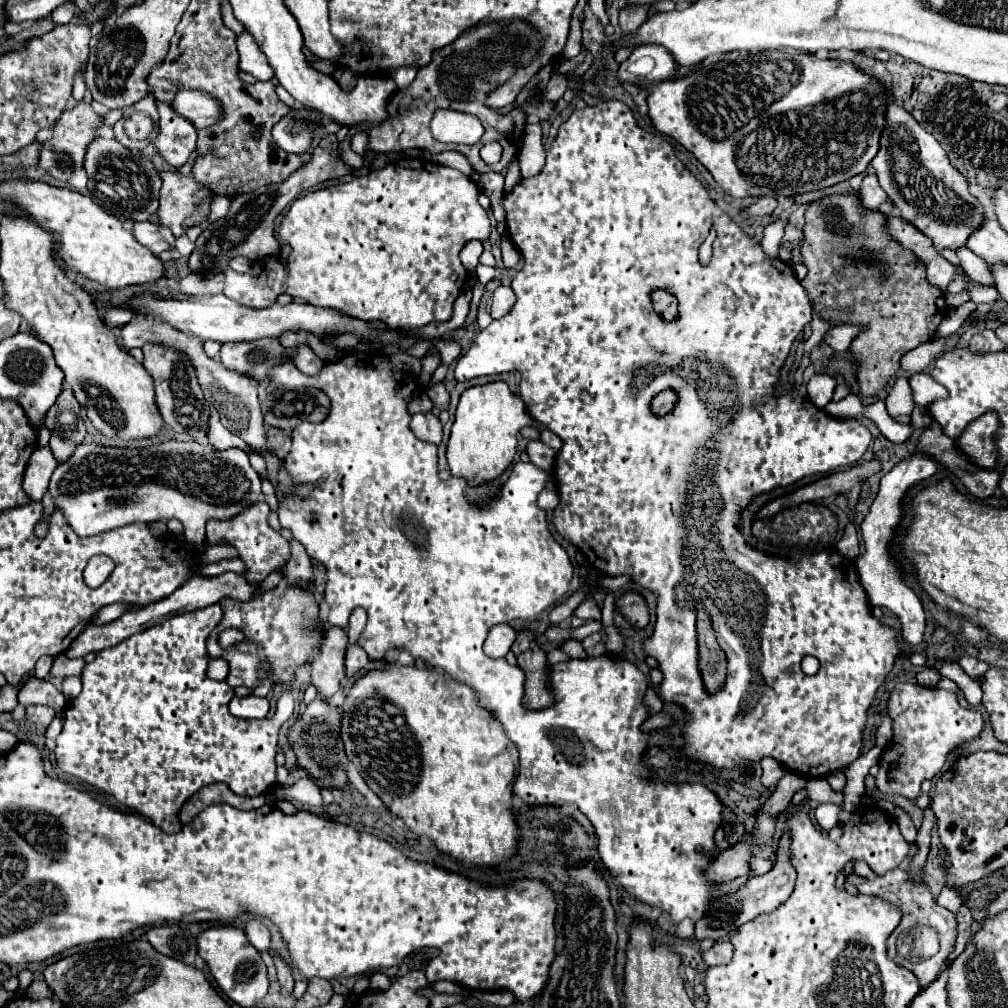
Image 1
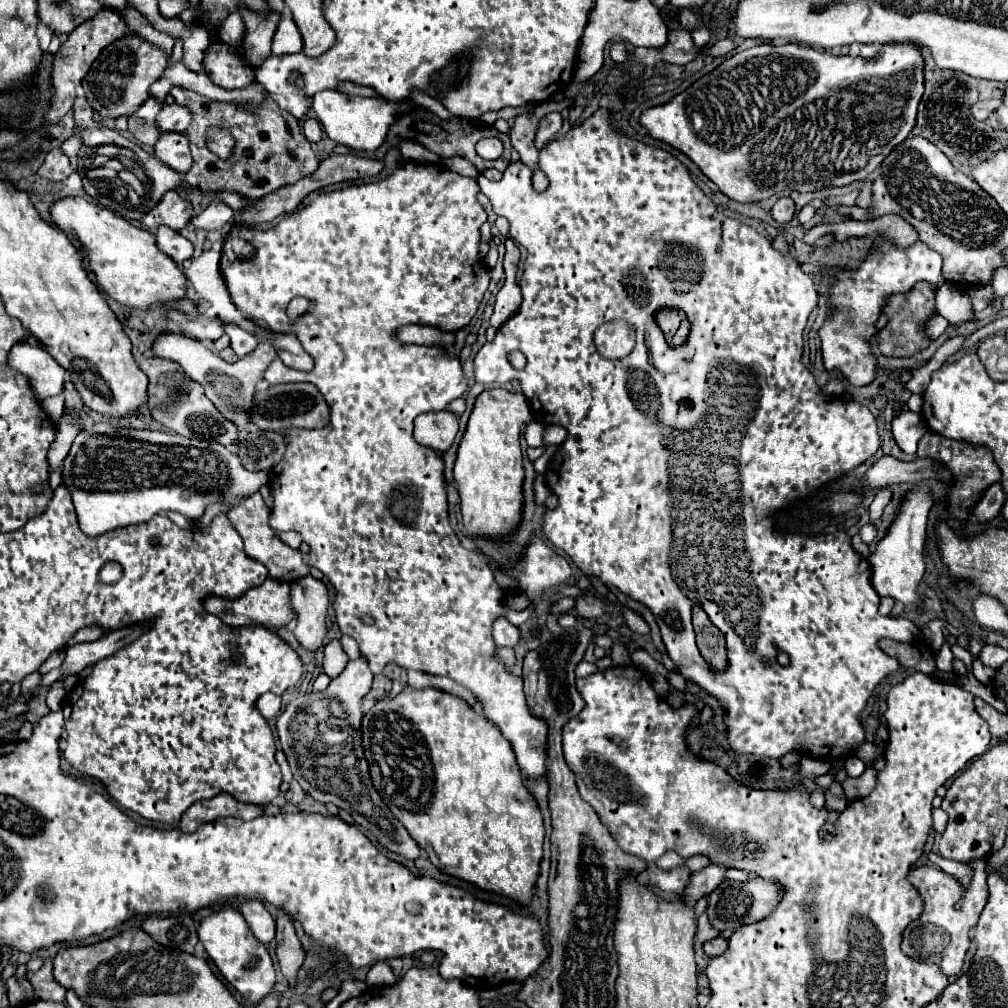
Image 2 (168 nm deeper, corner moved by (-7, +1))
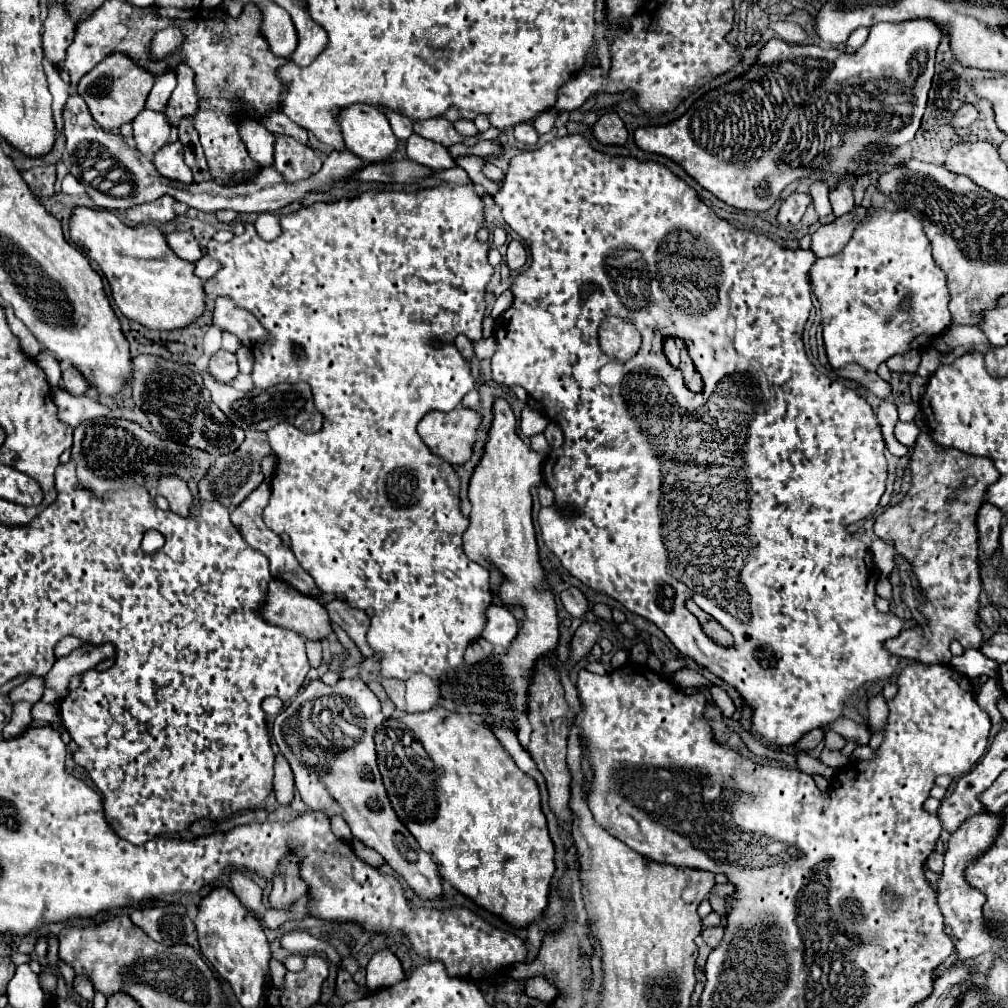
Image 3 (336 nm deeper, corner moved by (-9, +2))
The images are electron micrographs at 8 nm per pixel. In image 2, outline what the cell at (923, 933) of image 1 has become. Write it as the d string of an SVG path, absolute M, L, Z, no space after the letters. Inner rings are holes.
M973 860L969 862L975 868L975 876L969 888L963 888L963 908L957 910L955 902L961 898L961 884L941 872L941 870L931 870L931 866L917 866L911 868L907 874L907 880L915 886L919 896L923 898L923 914L911 922L905 932L903 932L903 942L901 950L909 958L915 958L919 962L935 962L943 970L945 976L955 976L961 972L967 948L969 948L969 928L977 924L979 914L989 898L987 890L987 874L985 874L985 860Z

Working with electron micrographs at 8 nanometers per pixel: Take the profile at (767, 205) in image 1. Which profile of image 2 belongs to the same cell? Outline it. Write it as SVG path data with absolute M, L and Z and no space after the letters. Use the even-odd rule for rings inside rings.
M787 196L779 198L779 200L773 204L773 208L771 208L771 216L773 216L777 222L789 222L789 220L793 218L793 214L795 214L793 200L787 198Z

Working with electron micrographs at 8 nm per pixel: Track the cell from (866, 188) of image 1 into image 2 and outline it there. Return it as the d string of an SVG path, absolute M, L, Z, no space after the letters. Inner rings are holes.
M866 182L863 184L863 188L859 192L859 196L856 199L857 206L863 206L863 208L869 208L872 202L872 183Z

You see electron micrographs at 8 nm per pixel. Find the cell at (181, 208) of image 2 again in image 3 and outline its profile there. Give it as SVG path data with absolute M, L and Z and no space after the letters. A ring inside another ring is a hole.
M165 195L165 197L159 197L157 201L143 203L143 205L137 205L137 207L129 207L125 211L125 215L133 223L151 223L151 221L167 223L167 221L171 221L175 217L173 203L175 203L175 199Z

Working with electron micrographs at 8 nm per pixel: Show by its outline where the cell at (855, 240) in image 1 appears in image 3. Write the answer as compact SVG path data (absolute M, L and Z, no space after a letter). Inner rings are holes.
M907 351L903 355L895 355L895 357L887 359L887 367L895 373L915 373L919 367L919 353Z

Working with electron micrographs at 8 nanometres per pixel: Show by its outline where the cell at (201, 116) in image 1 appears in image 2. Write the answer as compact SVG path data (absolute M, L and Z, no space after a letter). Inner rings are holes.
M165 104L163 110L157 116L157 124L161 126L163 132L185 132L191 126L193 114L187 110L187 106L179 104Z

